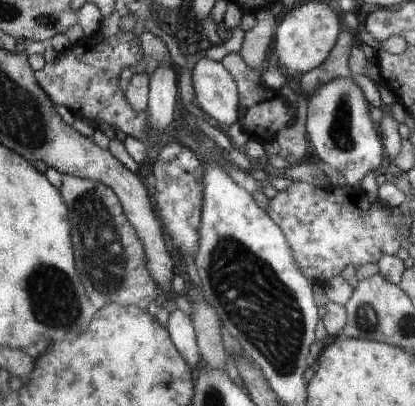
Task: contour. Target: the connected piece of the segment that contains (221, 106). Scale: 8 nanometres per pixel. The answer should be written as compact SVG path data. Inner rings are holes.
M207 57L197 61L192 72L192 84L195 96L194 103L199 106L207 116L213 117L220 123L223 130L233 125L239 119L239 91L233 75L227 71L221 62Z

